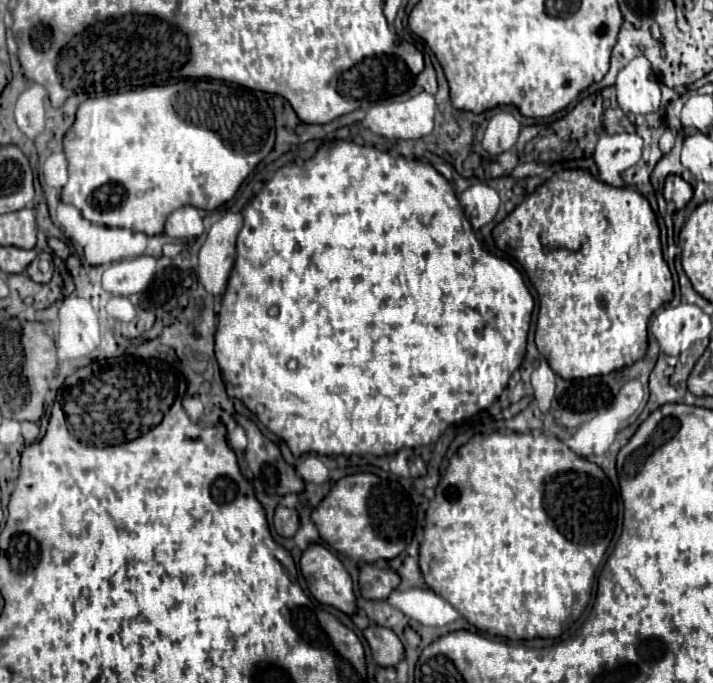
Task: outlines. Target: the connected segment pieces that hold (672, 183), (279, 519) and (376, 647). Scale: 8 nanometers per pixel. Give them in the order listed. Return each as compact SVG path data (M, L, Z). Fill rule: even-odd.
M669 175L664 183L663 196L680 210L692 199L693 188L680 175Z
M278 505L274 511L274 529L282 537L294 537L298 529L298 513L296 509L288 509L284 505Z
M370 623L364 629L364 637L366 637L372 657L378 665L394 667L404 657L404 647L392 629Z

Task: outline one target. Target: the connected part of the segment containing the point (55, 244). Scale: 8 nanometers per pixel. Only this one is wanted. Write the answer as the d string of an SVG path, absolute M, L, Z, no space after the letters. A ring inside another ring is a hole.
M50 237L50 239L48 239L48 245L50 245L50 249L54 251L54 255L58 255L60 259L68 259L68 255L70 255L70 249L68 249L68 245L66 245L64 241Z

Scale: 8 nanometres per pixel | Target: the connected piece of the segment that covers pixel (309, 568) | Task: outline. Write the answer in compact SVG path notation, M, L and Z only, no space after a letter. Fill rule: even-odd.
M318 543L308 545L300 557L300 571L314 599L324 605L334 605L346 615L356 611L352 579L330 549Z

